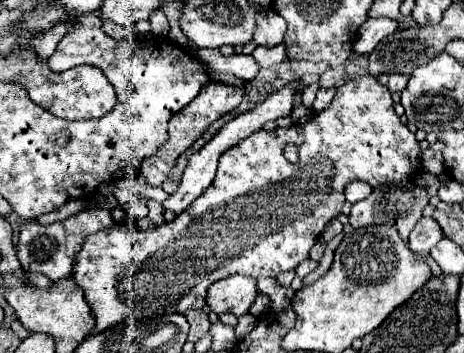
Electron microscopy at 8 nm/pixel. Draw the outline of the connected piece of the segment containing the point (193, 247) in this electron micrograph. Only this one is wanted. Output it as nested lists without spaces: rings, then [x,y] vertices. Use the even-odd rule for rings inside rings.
[[[370,74],[354,78],[352,82],[336,88],[330,106],[320,114],[314,114],[306,124],[276,128],[272,132],[262,128],[226,150],[220,156],[218,172],[212,184],[200,198],[192,202],[192,206],[188,206],[188,210],[180,212],[172,222],[166,222],[152,230],[112,224],[90,234],[84,240],[82,250],[76,254],[72,268],[72,278],[82,288],[96,320],[90,336],[124,322],[128,316],[146,320],[154,316],[202,310],[206,304],[208,286],[234,274],[250,278],[276,278],[278,274],[294,270],[298,266],[296,274],[304,278],[318,266],[318,262],[308,258],[308,252],[318,242],[324,226],[340,214],[346,202],[344,186],[348,182],[364,180],[370,186],[380,186],[414,180],[422,174],[422,170],[424,164],[420,144],[394,112],[388,88]],[[288,142],[298,146],[296,164],[284,158],[284,148]]]

